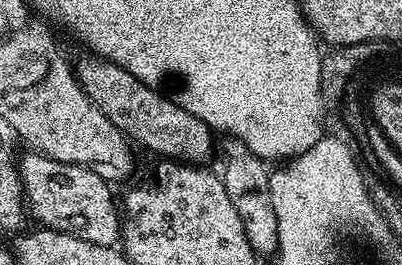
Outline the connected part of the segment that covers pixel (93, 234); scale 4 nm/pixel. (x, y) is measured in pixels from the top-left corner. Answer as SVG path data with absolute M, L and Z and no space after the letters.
M36 152L19 158L25 200L30 215L38 218L47 230L73 234L91 244L116 247L121 237L122 215L119 202L113 199L110 183L79 164L63 164Z

